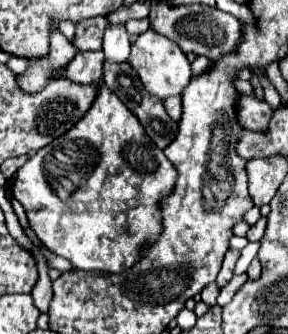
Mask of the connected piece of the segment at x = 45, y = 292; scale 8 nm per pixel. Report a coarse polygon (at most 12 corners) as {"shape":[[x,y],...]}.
{"shape":[[38,246],[31,252],[37,262],[39,281],[31,291],[39,311],[47,313],[53,299],[49,267]]}

